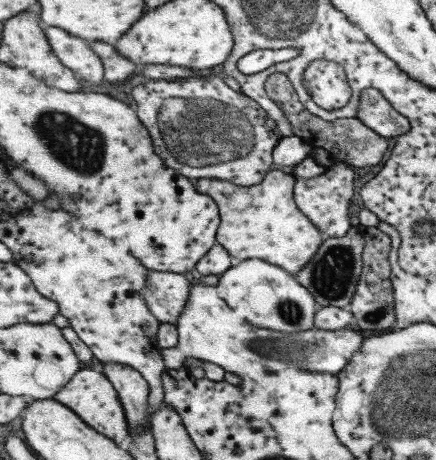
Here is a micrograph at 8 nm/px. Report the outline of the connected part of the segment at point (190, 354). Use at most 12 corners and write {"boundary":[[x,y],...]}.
{"boundary":[[191,284],[167,368],[186,358],[261,381],[268,366],[340,375],[358,329],[296,334],[236,320]]}

